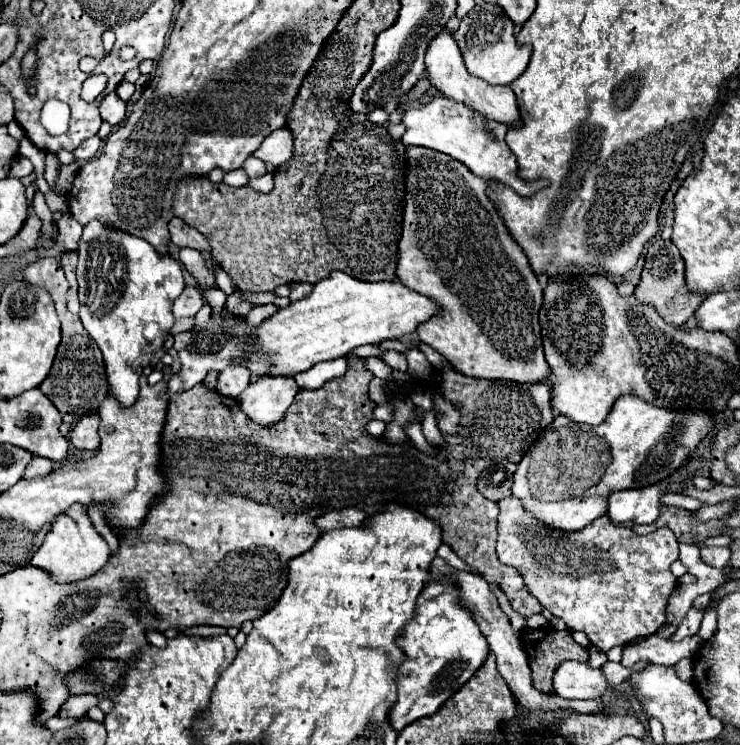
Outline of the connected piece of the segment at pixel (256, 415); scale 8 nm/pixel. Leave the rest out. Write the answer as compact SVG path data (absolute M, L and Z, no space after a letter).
M258 376L238 396L238 402L242 410L248 414L248 418L254 418L254 422L266 426L284 418L296 394L298 384L294 378Z

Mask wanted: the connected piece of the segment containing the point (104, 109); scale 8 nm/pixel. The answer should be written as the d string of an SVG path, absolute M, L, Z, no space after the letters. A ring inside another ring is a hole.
M110 92L108 96L104 96L104 100L100 104L100 116L108 124L118 126L126 118L126 102L120 100L116 92Z

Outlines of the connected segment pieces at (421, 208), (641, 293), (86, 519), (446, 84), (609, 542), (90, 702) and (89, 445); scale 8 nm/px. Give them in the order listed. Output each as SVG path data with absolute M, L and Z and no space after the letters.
M406 148L406 206L400 240L400 260L396 274L406 288L436 300L442 312L418 326L418 338L440 352L454 370L474 378L512 380L518 384L548 382L550 366L544 358L538 310L542 306L542 286L532 272L524 250L510 236L494 202L488 198L488 182L476 178L446 154L424 148Z
M656 240L648 246L646 252L646 264L642 270L642 280L636 286L634 292L644 304L652 304L656 306L656 310L664 316L664 320L668 324L678 324L682 326L682 318L686 318L692 310L692 314L698 310L698 306L704 302L706 294L698 294L698 292L690 292L686 286L686 278L684 278L684 260L678 252L678 248L672 244L672 240Z
M72 506L66 514L54 520L50 534L46 536L40 550L36 550L30 564L48 572L54 582L78 582L94 576L100 568L106 566L108 560L110 548L106 540L96 532L90 516L84 512L82 506Z
M442 30L442 34L436 40L432 40L432 44L428 46L426 76L432 80L432 86L436 86L448 98L468 106L470 110L476 110L484 118L492 118L496 122L502 122L508 128L518 128L520 126L520 110L518 110L516 96L514 96L512 88L510 86L492 86L492 84L480 80L478 76L472 76L466 70L466 64L462 60L458 44L454 42L454 38L446 30Z
M514 496L500 500L498 506L496 554L500 564L516 568L522 574L528 592L554 616L562 618L570 632L584 632L594 646L608 652L618 644L630 644L636 638L656 634L656 630L666 622L666 604L672 590L678 586L678 578L670 572L670 564L678 560L678 542L672 530L660 528L648 536L638 536L632 530L612 526L608 516L600 516L578 532L562 534L562 530L554 530L528 514L522 502Z
M84 694L84 696L68 696L66 702L60 706L60 716L66 718L80 718L84 716L92 706L96 706L102 698L106 696L92 696L92 694Z
M86 414L82 416L76 426L72 428L70 432L70 442L74 444L74 448L78 450L98 450L98 444L100 444L100 438L98 438L98 424L100 424L100 418L98 414Z

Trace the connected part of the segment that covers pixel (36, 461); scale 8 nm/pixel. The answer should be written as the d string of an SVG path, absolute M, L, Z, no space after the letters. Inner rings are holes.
M34 456L34 458L30 460L30 464L26 466L24 478L36 478L36 476L40 476L40 474L50 474L50 472L52 472L52 460Z

